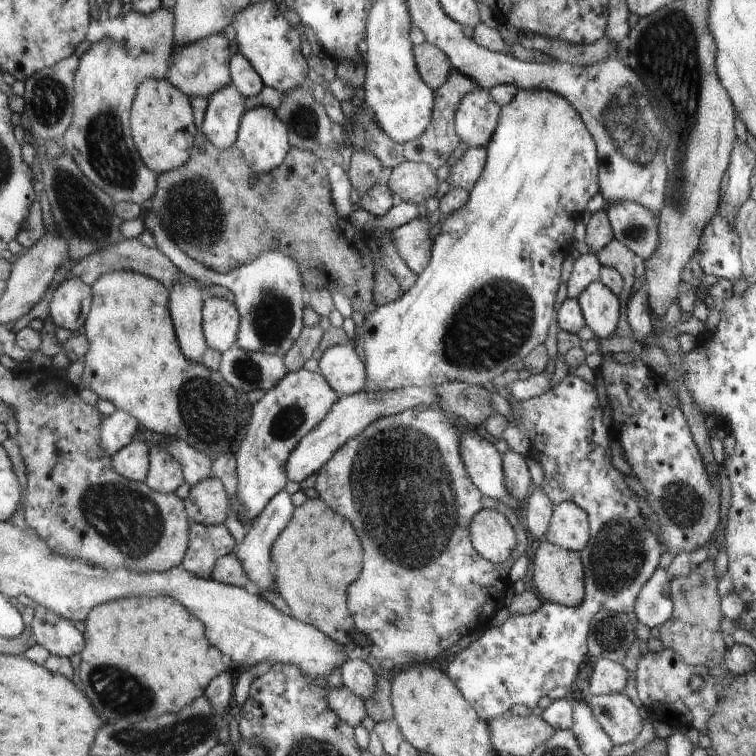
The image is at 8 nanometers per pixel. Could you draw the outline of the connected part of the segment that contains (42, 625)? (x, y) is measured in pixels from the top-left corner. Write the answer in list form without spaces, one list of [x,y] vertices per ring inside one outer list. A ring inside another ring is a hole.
[[[40,604],[34,616],[31,626],[33,634],[51,654],[71,657],[86,650],[85,633],[80,632],[76,623],[66,616],[60,616]]]

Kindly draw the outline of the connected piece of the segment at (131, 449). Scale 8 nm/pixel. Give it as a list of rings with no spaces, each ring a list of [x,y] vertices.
[[[134,441],[114,457],[115,469],[130,480],[147,482],[151,469],[151,448],[144,442]]]

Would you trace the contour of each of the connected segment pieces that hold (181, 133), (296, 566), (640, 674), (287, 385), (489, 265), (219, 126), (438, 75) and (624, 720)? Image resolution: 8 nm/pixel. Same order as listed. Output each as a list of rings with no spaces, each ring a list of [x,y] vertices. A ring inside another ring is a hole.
[[[148,78],[134,101],[131,126],[144,162],[157,175],[182,168],[193,157],[195,140],[199,132],[194,122],[194,108],[189,94],[169,80]]]
[[[307,498],[302,506],[295,507],[286,528],[274,538],[271,546],[271,562],[278,594],[290,608],[292,617],[314,626],[326,636],[331,636],[340,646],[348,646],[355,642],[350,636],[356,630],[352,622],[352,613],[346,604],[346,588],[358,578],[362,570],[362,548],[358,536],[354,534],[354,528],[346,518],[334,514],[332,508],[322,498]]]
[[[663,648],[660,652],[654,650],[648,651],[647,654],[641,655],[636,667],[636,688],[638,692],[638,698],[642,702],[642,706],[648,711],[651,721],[664,722],[671,728],[674,727],[676,732],[679,732],[681,728],[696,728],[699,733],[707,734],[710,718],[714,716],[714,710],[716,710],[716,702],[718,702],[718,696],[716,696],[715,690],[716,678],[709,674],[708,668],[704,665],[690,666],[683,658],[680,658],[674,650],[670,648]],[[694,676],[702,676],[704,680],[704,688],[700,692],[694,692],[690,688],[690,680]]]
[[[302,368],[297,371],[289,371],[274,388],[267,390],[263,398],[252,406],[248,438],[242,442],[242,446],[235,454],[237,460],[236,498],[240,500],[239,520],[242,523],[253,522],[258,514],[265,510],[265,506],[272,498],[288,484],[286,462],[289,461],[290,454],[293,453],[296,445],[300,444],[313,429],[316,429],[325,420],[339,397],[338,392],[329,385],[329,382],[326,382],[322,374]]]
[[[534,88],[534,90],[518,89],[514,100],[502,106],[500,122],[485,149],[488,151],[488,160],[477,184],[469,192],[468,202],[460,210],[454,210],[442,222],[442,230],[434,239],[432,261],[424,272],[417,275],[415,286],[405,291],[397,301],[377,306],[376,312],[364,317],[364,326],[362,326],[364,336],[359,341],[359,345],[363,357],[366,358],[366,380],[368,380],[366,391],[400,390],[406,387],[428,388],[447,382],[461,382],[470,386],[483,387],[484,384],[492,382],[496,376],[519,368],[523,358],[546,340],[548,328],[555,316],[554,296],[558,290],[558,276],[564,264],[564,254],[568,256],[568,252],[572,252],[568,242],[574,234],[574,224],[576,224],[574,212],[578,212],[578,202],[574,200],[582,200],[582,210],[584,210],[586,202],[599,190],[601,162],[598,158],[597,146],[582,118],[564,96],[550,90]]]
[[[232,83],[210,98],[203,130],[218,150],[235,145],[246,111],[246,98]]]
[[[424,41],[422,44],[413,45],[413,55],[417,70],[424,81],[434,90],[440,89],[448,80],[452,68],[445,51]]]
[[[616,693],[590,694],[584,699],[614,745],[622,746],[634,742],[642,728],[642,718],[630,698],[623,693]]]

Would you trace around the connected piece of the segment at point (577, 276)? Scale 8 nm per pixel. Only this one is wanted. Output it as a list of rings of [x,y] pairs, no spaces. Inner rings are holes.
[[[587,253],[576,259],[571,276],[567,282],[567,298],[577,299],[588,288],[601,277],[602,264],[596,253]]]

